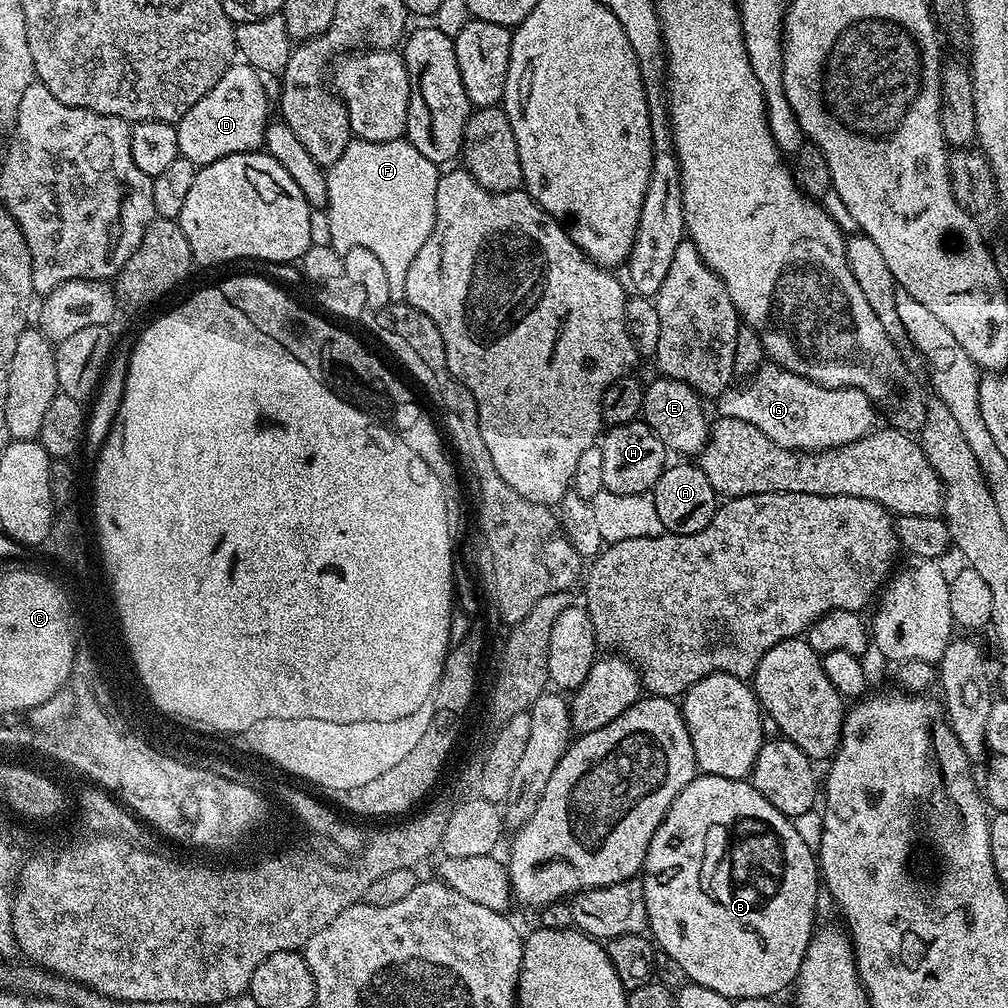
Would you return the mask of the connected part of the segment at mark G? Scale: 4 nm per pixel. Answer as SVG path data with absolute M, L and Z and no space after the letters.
M766 362L753 376L747 377L741 388L730 386L715 397L717 413L730 418L742 418L750 426L758 426L770 442L798 452L824 452L827 448L841 448L867 432L873 431L874 405L857 388L827 388L810 382L793 372L787 372Z

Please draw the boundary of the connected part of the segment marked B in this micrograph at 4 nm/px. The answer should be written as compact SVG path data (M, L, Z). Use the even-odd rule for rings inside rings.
M697 774L668 807L668 813L664 815L654 838L650 838L642 869L648 932L658 945L659 951L663 955L665 952L688 975L687 979L691 983L706 986L706 990L718 990L718 994L730 998L733 1002L742 998L776 998L783 988L791 989L795 985L802 958L817 927L816 899L819 898L820 892L822 896L822 877L818 871L817 853L808 849L803 834L792 824L795 823L778 810L774 810L774 806L770 806L770 802L766 802L766 798L762 798L762 794L758 794L758 790L747 779L735 780Z

